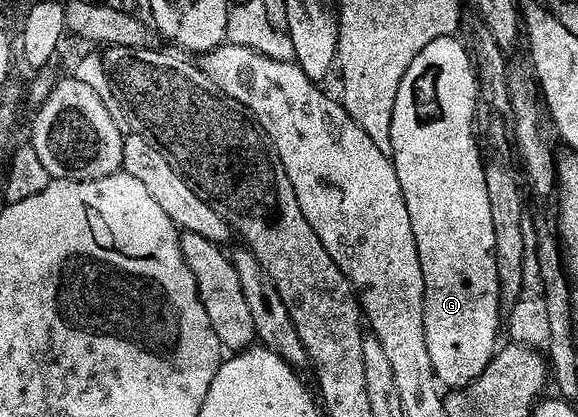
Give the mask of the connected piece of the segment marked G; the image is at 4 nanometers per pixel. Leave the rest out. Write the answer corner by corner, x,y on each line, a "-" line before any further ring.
439,37
433,43
429,43
429,47
425,47
425,51
421,51
421,55
417,55
417,59
413,59
405,79
401,79
401,91
397,91
397,103
393,111
392,151
390,156
395,163
397,179
401,179
401,187
405,195
405,207
409,207
409,223
413,223
413,235
421,259
421,271
425,275
425,343
429,343
429,359
433,359
435,378
451,391
464,389
466,385
473,384
483,374
485,367
489,367
489,363
494,359
497,346
500,344
499,329
501,333
492,204
489,203
488,188
486,186
485,161
483,157
479,158
479,145
475,142
475,117
471,113
463,113
463,89
473,88
474,90
476,85
476,66
473,64
473,57
467,53
463,42
455,37

